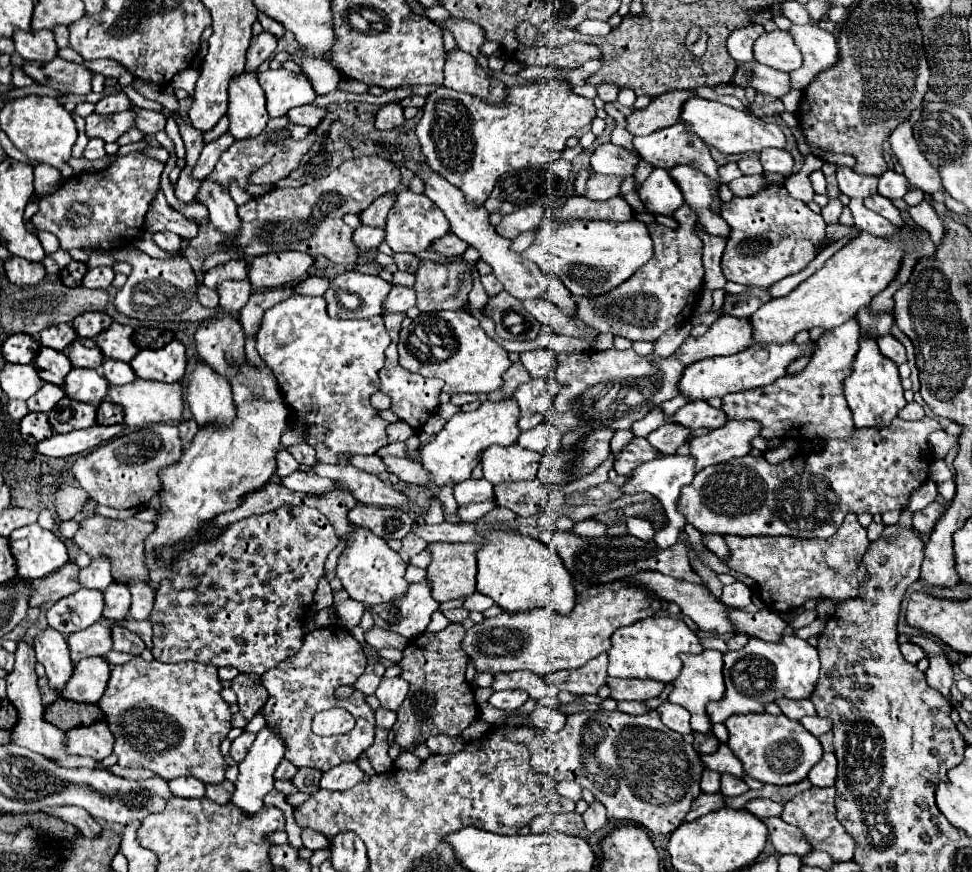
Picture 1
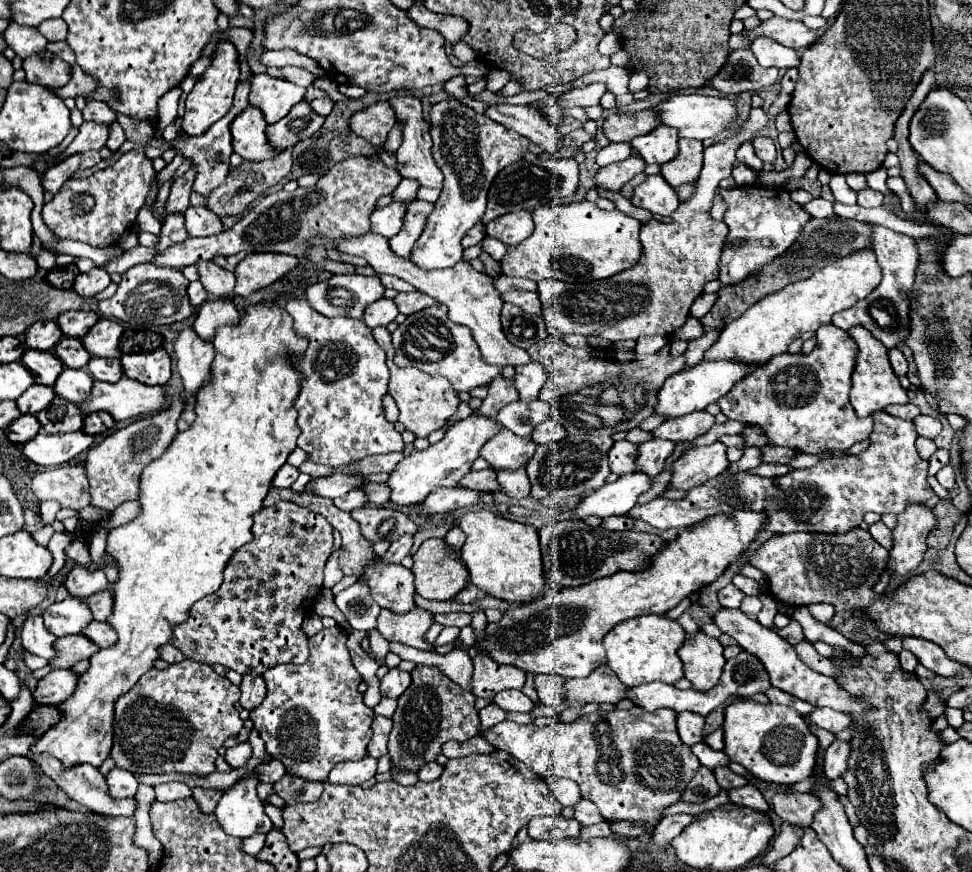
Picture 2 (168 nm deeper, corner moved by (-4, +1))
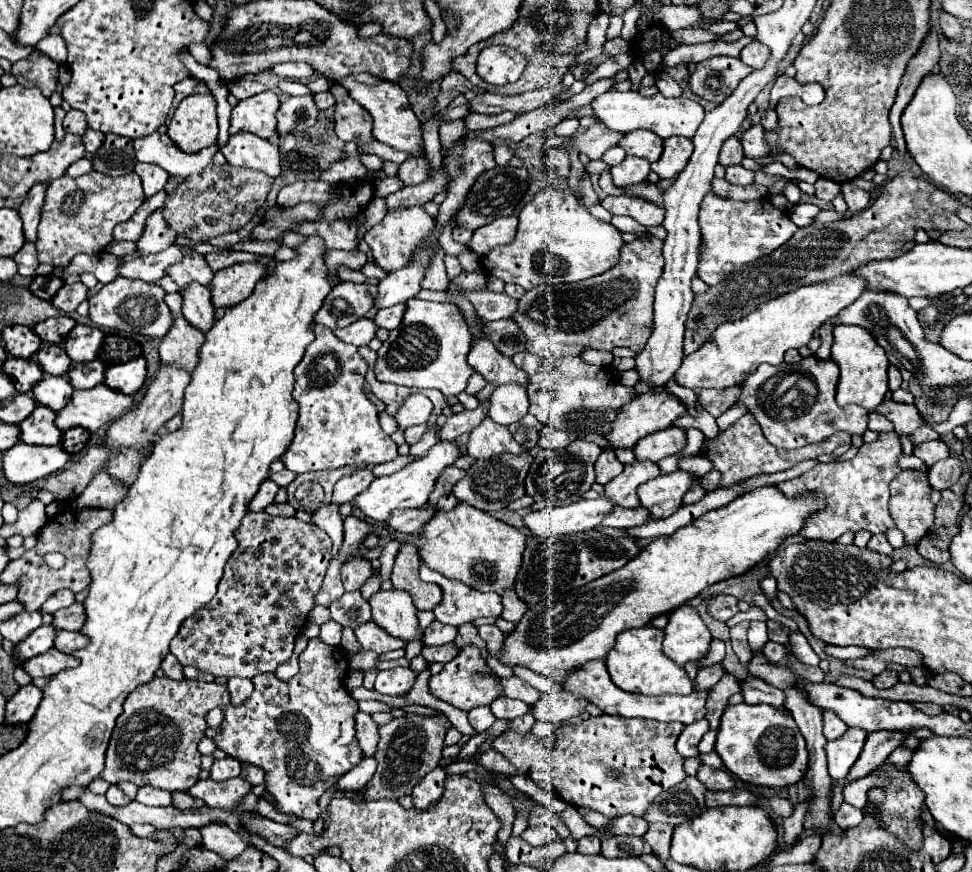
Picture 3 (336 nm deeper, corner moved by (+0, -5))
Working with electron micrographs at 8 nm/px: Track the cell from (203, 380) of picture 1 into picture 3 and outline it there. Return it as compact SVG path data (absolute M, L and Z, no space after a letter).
M172 314L172 326L158 346L160 360L172 366L182 366L184 370L192 372L202 340L202 330L196 330L182 314Z

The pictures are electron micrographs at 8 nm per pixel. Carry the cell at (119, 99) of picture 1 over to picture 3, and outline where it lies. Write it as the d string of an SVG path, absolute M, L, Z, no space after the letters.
M78 110L66 112L66 118L64 118L64 130L66 132L72 132L72 134L82 136L86 132L86 128L88 126L86 126L86 118L84 118L82 112L78 112Z

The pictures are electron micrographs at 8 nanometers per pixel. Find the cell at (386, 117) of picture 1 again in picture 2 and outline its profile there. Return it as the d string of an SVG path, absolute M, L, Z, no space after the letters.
M378 102L352 116L350 128L354 134L366 138L372 146L380 146L386 140L390 128L396 122L396 112L388 102Z

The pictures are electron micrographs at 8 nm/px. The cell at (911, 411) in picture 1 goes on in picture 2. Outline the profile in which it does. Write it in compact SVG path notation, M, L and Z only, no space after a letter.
M908 402L902 406L890 406L890 408L886 408L886 412L892 416L898 416L898 418L904 418L904 420L914 420L914 416L920 414L920 408L912 402Z

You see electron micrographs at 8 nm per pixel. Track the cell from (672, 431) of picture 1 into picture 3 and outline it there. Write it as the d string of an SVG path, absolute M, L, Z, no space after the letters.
M634 462L624 466L624 472L604 486L604 496L622 508L638 508L636 488L658 474L660 470L652 462Z

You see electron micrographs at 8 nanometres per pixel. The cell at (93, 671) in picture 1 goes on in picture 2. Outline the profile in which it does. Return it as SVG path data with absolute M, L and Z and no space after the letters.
M72 668L52 670L38 682L38 688L34 690L36 704L60 704L62 700L68 700L74 694L78 678L80 674Z

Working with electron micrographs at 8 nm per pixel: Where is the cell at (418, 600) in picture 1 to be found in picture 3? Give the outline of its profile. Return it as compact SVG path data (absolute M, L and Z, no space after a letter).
M372 620L362 624L362 626L358 626L354 630L354 634L356 634L356 640L358 640L362 650L372 650L376 654L384 654L384 652L390 652L390 650L406 648L406 642L402 642L398 638L390 638L390 634L386 634Z

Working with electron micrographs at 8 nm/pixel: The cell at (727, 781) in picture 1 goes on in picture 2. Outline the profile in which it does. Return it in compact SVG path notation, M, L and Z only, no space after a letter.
M714 768L714 776L718 780L718 784L722 786L722 790L732 790L732 788L742 788L748 784L746 778L734 774L730 768Z

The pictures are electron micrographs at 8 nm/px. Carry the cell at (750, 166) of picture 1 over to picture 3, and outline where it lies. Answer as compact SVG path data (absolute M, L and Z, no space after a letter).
M730 136L730 138L722 144L718 164L722 164L724 168L726 168L726 166L734 166L734 164L740 164L742 158L744 158L744 152L742 152L740 140L738 140L736 136Z

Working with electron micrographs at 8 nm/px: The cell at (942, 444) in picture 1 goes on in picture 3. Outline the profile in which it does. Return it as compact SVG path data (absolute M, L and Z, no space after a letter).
M888 400L888 402L882 402L874 412L886 416L894 424L894 432L898 432L900 436L908 436L924 424L914 404L898 404L894 400Z

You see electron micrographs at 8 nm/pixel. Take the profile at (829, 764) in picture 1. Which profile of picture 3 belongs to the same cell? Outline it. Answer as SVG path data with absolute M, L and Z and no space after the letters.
M848 728L846 734L842 734L840 738L826 744L828 772L830 772L832 780L846 778L848 770L858 760L860 752L864 748L866 736L868 736L868 732L862 728Z

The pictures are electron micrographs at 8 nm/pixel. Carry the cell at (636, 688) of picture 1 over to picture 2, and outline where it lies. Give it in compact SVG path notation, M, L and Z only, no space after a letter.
M608 664L598 666L586 678L572 678L566 682L566 700L568 704L576 702L620 702L628 696L628 686L624 686L618 676L610 670Z

